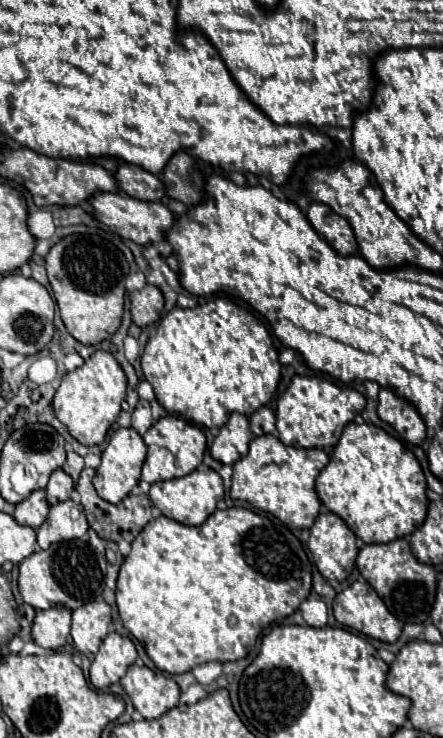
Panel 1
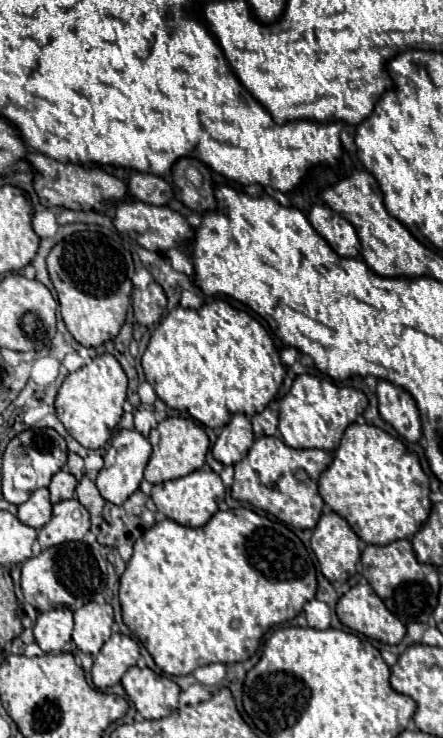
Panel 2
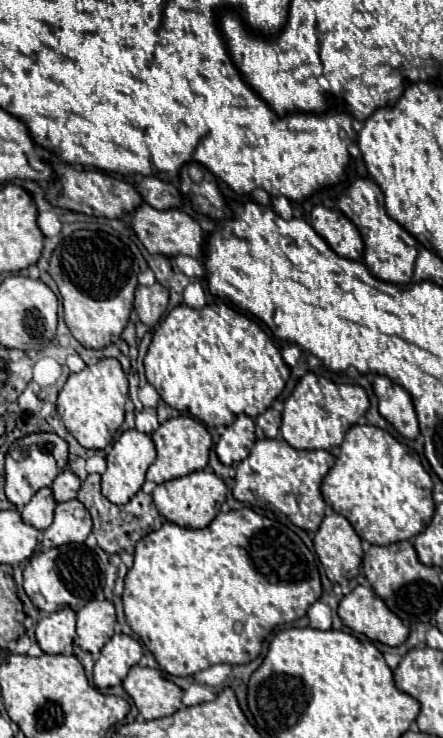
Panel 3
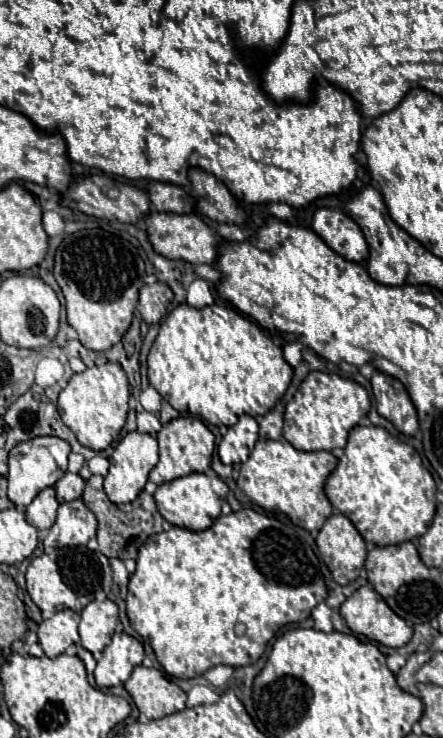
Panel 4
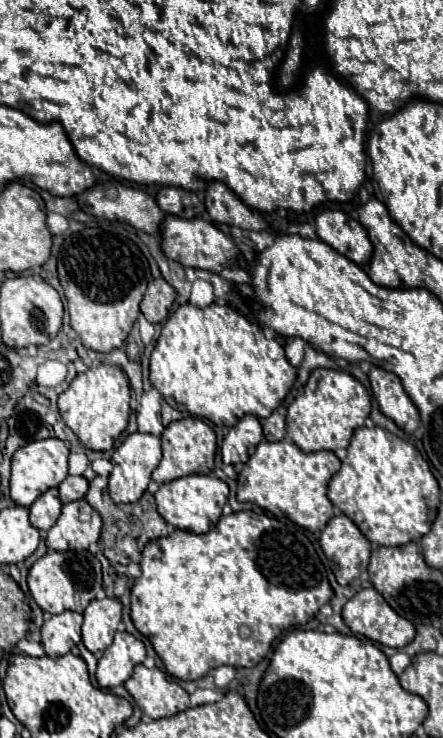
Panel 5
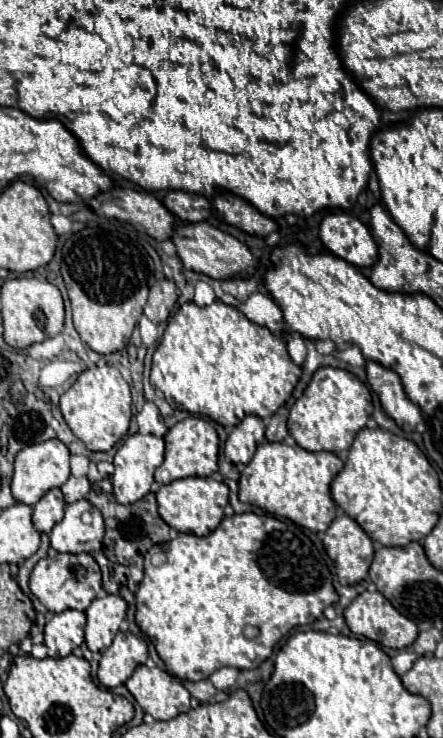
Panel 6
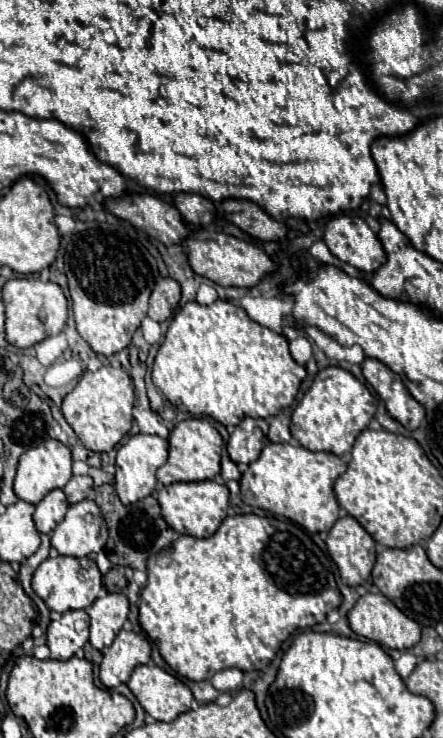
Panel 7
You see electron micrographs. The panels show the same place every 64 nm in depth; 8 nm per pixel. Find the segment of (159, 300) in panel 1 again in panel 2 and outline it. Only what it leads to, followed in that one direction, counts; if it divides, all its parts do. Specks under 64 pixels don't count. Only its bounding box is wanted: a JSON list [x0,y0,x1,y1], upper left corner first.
[132,282,166,326]

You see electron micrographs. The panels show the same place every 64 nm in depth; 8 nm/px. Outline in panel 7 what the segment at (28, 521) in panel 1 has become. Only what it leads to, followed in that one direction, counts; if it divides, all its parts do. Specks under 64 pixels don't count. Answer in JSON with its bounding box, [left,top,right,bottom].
[34,490,68,534]

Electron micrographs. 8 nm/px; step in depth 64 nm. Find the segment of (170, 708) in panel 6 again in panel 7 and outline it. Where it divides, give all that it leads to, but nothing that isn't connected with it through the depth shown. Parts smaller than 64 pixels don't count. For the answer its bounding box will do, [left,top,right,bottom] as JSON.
[128,666,194,722]

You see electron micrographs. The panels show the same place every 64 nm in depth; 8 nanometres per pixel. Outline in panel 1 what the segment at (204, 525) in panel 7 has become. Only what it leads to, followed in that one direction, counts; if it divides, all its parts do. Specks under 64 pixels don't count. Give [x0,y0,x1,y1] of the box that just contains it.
[150,470,224,526]

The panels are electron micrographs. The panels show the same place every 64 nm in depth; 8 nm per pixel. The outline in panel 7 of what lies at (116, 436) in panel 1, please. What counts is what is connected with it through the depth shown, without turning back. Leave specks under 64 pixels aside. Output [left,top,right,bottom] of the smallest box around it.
[116,434,168,504]

